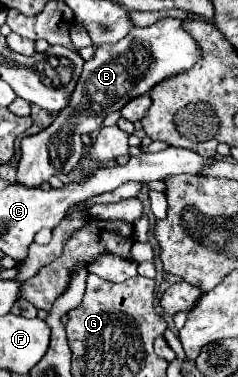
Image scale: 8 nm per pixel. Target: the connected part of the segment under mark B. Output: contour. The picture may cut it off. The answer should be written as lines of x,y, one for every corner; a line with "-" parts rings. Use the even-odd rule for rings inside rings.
163,17
149,27
133,27
119,43
99,45
95,49
93,59
85,61
81,81
75,87
75,93
71,95
69,107
57,115
51,127
43,129
37,135
29,135
21,141
21,161
17,169
17,175
19,175
17,183
27,185
27,187
39,187
43,181
47,181
49,177
57,173
69,173
83,155
83,143
81,143
83,133
93,133
95,129
103,125
105,115
109,115
111,111
121,111
133,97
141,97
149,93
157,83
189,71
199,59
201,59
201,49
197,41
191,37
187,29
183,29
183,19
173,19
173,17

